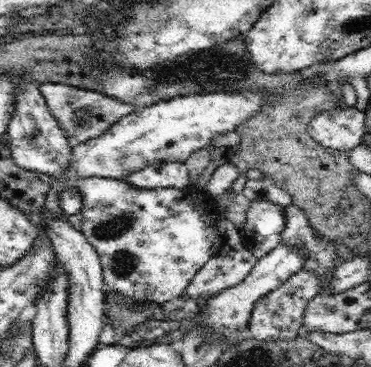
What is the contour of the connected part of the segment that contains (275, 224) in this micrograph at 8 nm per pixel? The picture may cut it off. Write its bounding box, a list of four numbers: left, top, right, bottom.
[240,200,287,260]

